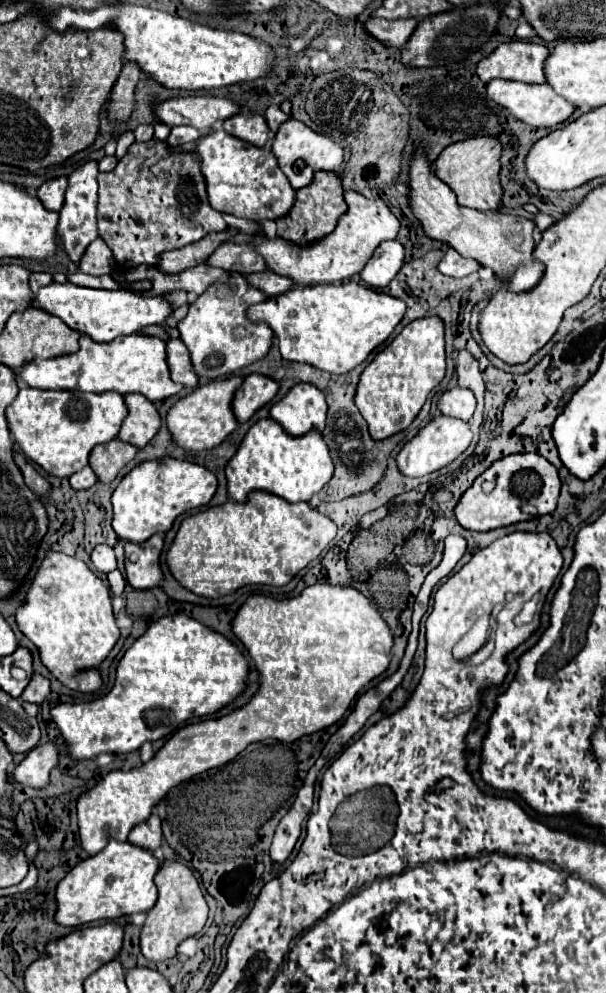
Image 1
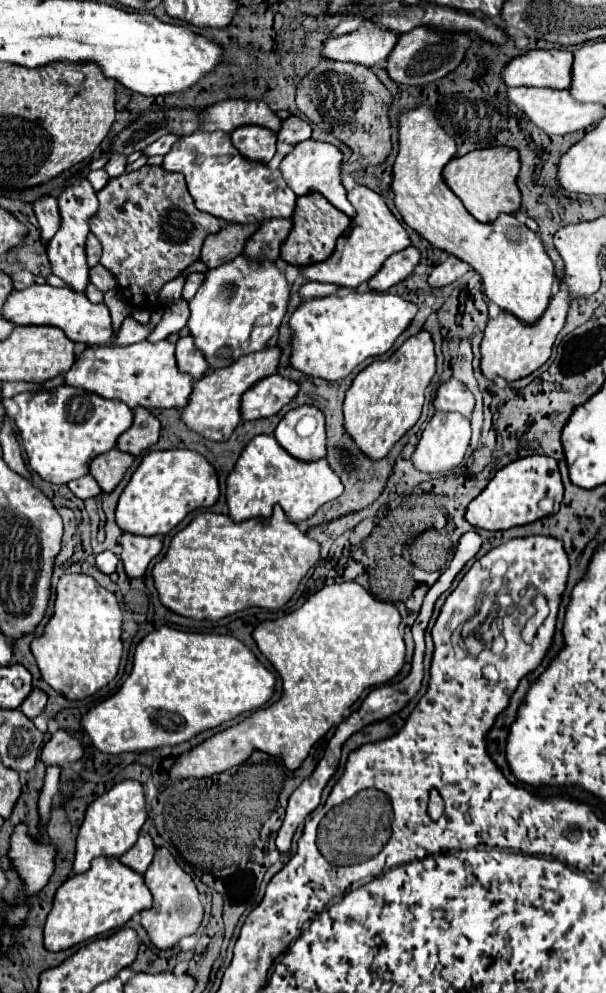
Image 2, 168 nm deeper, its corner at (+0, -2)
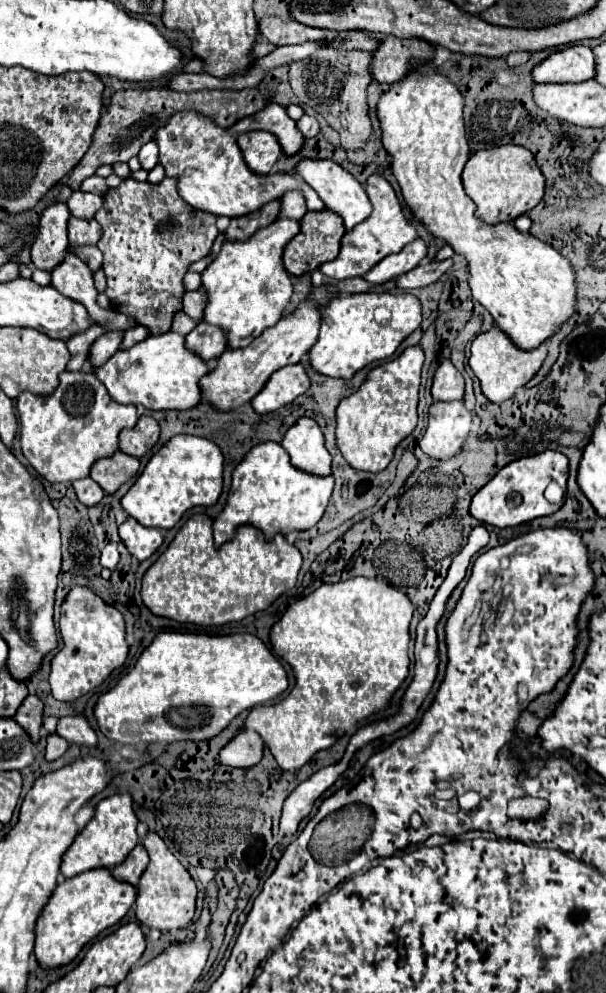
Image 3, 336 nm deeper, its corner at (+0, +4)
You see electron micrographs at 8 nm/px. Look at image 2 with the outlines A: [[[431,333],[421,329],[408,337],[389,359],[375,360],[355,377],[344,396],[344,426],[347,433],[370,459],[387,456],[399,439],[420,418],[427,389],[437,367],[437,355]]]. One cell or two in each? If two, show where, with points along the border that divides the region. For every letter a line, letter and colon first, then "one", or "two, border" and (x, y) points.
A: one

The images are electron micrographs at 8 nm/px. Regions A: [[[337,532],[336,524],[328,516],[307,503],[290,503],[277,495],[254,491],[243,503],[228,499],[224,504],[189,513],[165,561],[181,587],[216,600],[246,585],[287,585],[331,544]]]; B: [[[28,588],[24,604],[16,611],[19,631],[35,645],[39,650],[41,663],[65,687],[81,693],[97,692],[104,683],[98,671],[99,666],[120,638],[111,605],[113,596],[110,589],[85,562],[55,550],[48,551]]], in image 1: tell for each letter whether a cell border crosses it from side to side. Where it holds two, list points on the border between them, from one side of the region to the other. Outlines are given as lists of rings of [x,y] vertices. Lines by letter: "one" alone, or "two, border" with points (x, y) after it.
A: one
B: one

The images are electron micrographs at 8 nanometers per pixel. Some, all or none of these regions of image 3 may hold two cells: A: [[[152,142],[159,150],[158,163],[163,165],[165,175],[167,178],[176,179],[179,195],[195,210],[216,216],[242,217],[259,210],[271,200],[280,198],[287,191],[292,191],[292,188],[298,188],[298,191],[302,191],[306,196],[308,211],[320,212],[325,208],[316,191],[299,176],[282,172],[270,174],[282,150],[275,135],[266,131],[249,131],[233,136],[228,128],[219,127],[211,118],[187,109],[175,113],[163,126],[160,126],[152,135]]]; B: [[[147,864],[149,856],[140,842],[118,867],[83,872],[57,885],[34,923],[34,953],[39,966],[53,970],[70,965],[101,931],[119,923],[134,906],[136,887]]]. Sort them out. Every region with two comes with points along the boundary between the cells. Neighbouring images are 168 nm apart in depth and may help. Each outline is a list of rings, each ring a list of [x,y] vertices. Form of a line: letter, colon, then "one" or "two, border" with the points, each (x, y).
A: two, border (236, 136), (235, 140), (240, 148), (244, 162), (258, 174), (269, 174)
B: two, border (111, 870), (110, 874), (114, 878), (126, 882), (135, 888)

